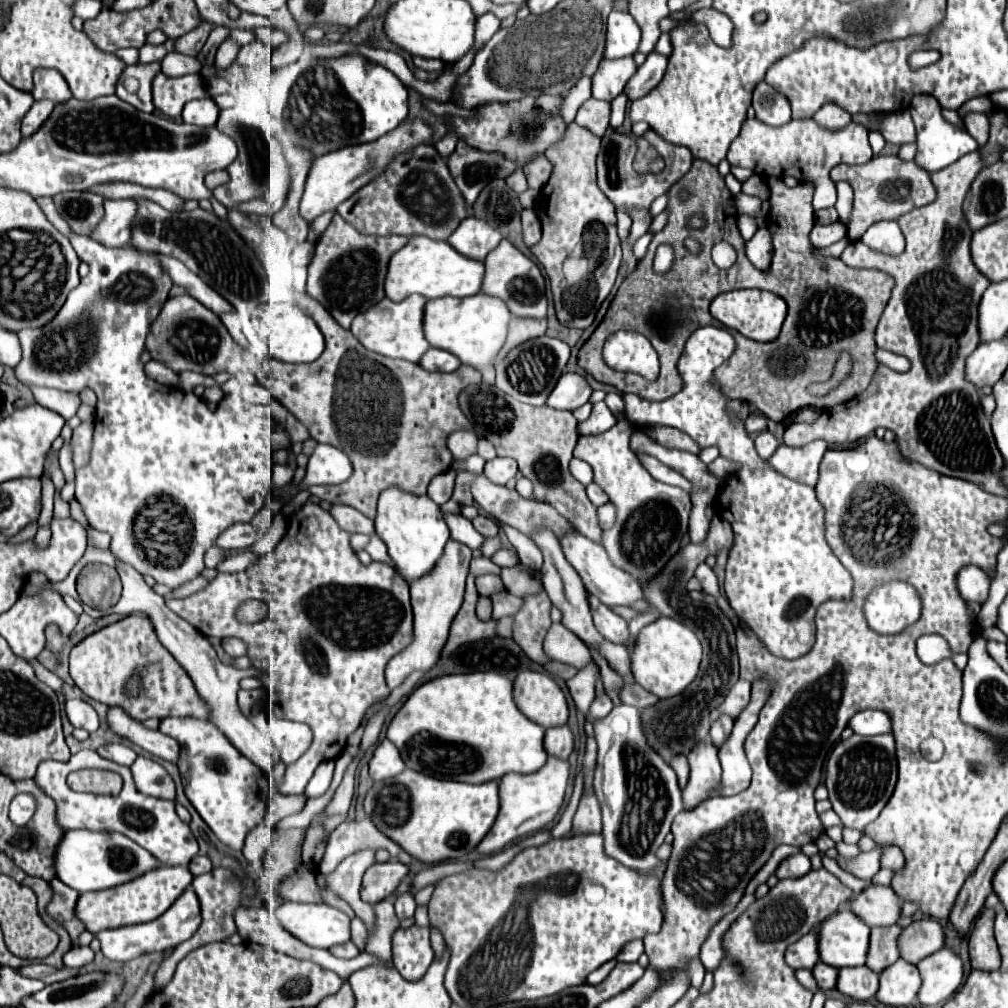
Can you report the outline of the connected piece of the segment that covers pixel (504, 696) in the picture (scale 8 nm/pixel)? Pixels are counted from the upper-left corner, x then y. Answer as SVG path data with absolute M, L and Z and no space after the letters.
M475 671L437 677L417 687L393 717L387 739L395 743L405 765L413 771L463 783L485 783L507 773L535 773L547 761L543 747L545 729L527 719L513 701L513 682L499 671Z

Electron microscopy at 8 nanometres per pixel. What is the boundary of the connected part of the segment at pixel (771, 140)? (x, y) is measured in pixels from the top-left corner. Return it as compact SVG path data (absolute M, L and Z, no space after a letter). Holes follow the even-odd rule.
M747 119L743 123L741 135L731 143L727 161L735 167L751 169L753 173L761 177L793 175L799 181L813 181L815 183L813 209L819 211L825 207L833 207L837 203L835 183L829 179L831 167L839 163L861 165L873 157L868 134L865 134L867 131L868 129L855 121L851 121L847 127L839 131L831 131L817 125L815 119L793 119L791 123L781 125L781 127L765 125L759 119ZM855 137L857 137L857 149L853 145ZM853 151L857 151L857 155L853 155Z

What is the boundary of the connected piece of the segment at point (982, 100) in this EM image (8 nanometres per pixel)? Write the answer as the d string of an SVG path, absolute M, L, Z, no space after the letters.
M975 97L971 99L969 103L965 103L961 109L959 109L959 115L963 117L963 113L969 113L969 111L977 111L977 113L987 113L991 111L991 99L989 97Z

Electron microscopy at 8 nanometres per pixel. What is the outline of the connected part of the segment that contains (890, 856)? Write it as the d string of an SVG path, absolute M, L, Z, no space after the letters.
M889 847L885 851L885 855L881 857L881 867L889 867L889 869L899 870L905 864L905 858L901 849L897 847Z

